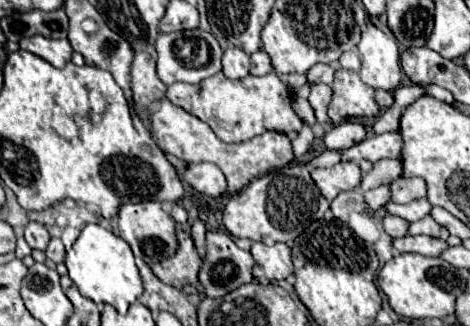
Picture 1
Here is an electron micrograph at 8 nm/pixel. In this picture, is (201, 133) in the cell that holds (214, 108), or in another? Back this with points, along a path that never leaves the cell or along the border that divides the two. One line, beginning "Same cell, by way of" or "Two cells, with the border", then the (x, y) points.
Two cells, with the border (173, 102), (175, 106), (183, 108), (189, 114), (197, 116), (199, 120), (208, 124), (219, 140), (226, 143), (242, 142)

